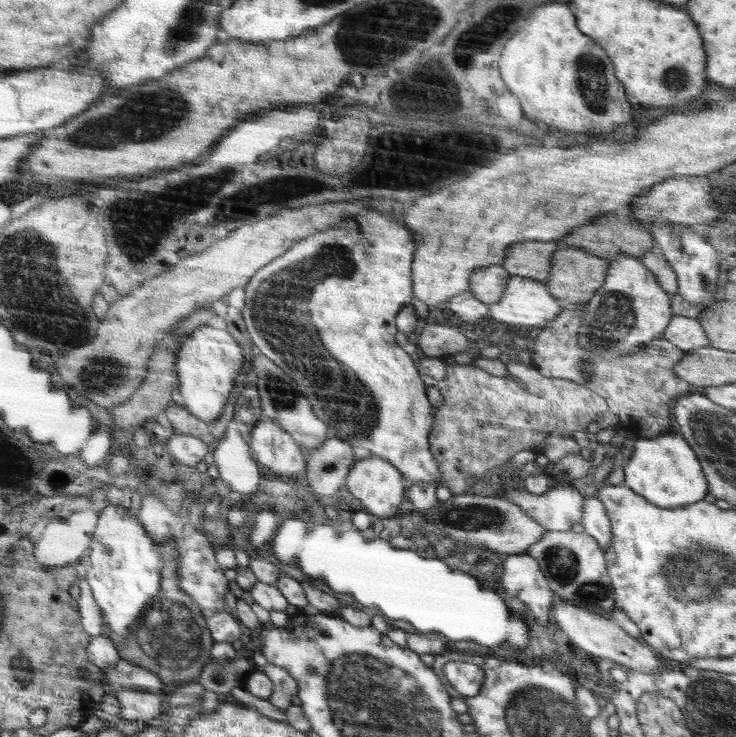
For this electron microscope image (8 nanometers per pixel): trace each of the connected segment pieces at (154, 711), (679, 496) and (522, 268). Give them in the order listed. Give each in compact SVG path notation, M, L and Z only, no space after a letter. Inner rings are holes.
M120 690L116 692L124 720L148 720L163 716L160 695L152 691Z
M682 436L636 440L624 461L622 485L637 492L652 504L668 509L694 504L709 493L702 466Z
M556 241L516 243L508 247L500 265L511 275L545 282L550 276L550 258L558 250Z

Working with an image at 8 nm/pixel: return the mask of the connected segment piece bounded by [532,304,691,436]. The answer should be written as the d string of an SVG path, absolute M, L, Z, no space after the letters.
M565 304L562 312L558 312L554 320L548 320L542 326L538 336L534 338L532 348L532 362L536 371L547 377L574 381L602 396L607 403L610 416L615 414L618 419L625 421L630 418L635 428L638 428L638 436L642 436L642 422L648 416L664 416L666 420L670 418L676 400L690 395L691 385L673 371L678 361L684 358L685 351L659 337L644 344L638 352L626 356L618 356L612 360L594 356L578 346L580 318L584 316L578 308L580 307Z

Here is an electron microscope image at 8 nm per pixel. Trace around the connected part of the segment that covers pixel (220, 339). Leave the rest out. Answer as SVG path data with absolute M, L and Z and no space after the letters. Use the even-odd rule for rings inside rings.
M202 325L190 332L182 340L176 354L176 373L180 386L180 396L186 400L188 412L205 422L215 422L222 416L228 398L234 389L236 376L244 364L242 347L227 331Z

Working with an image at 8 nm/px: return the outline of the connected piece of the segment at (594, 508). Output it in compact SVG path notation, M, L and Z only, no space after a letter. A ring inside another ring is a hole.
M585 498L580 524L584 527L584 533L594 538L600 544L600 548L610 548L608 544L613 540L610 517L600 499Z

